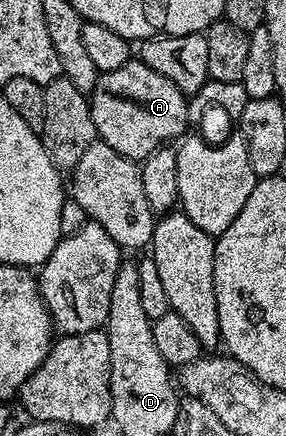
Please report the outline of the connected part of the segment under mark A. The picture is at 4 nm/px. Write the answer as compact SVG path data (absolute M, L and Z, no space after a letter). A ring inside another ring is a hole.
M130 60L123 68L115 68L115 72L101 74L88 100L98 139L115 148L119 156L138 164L160 146L176 143L191 126L189 98L167 76L159 76L159 72L139 60Z

